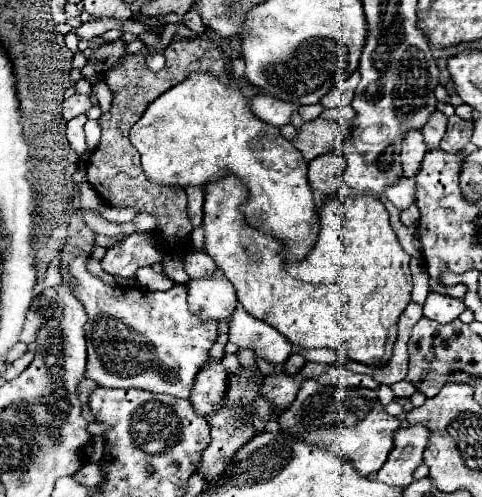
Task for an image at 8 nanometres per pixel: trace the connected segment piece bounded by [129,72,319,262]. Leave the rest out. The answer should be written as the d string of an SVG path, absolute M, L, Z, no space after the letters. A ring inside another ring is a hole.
M193 72L187 80L169 88L165 94L161 94L157 100L149 104L145 114L131 128L129 138L131 144L137 148L137 152L141 154L143 172L155 184L179 188L187 186L203 188L219 178L237 176L249 194L247 202L241 206L247 224L285 242L287 258L297 262L309 254L319 234L319 216L315 212L313 194L307 182L307 162L303 160L301 152L295 150L295 146L281 136L279 128L261 122L249 110L247 102L249 100L239 90L221 84L217 78L209 74Z

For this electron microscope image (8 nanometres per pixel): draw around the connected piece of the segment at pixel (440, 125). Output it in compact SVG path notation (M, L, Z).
M433 112L433 116L429 118L429 122L423 126L423 136L425 136L425 144L427 144L427 150L433 150L433 148L439 148L439 142L445 134L445 128L447 128L447 118L445 114L441 112Z

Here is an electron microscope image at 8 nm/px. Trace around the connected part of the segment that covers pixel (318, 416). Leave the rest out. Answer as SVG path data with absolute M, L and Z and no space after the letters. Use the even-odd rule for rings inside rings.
M305 380L293 404L279 416L279 426L283 432L305 440L307 444L317 444L319 448L325 448L343 460L349 460L363 476L377 472L385 464L389 452L393 450L393 434L399 424L401 422L395 416L389 416L383 410L377 398L345 400L345 392L341 388L323 386L315 380Z

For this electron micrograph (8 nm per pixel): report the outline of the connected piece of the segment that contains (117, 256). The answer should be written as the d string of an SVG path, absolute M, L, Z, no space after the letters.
M131 234L121 244L107 250L101 260L101 268L107 274L121 278L135 278L135 270L141 266L153 266L163 260L153 234Z

